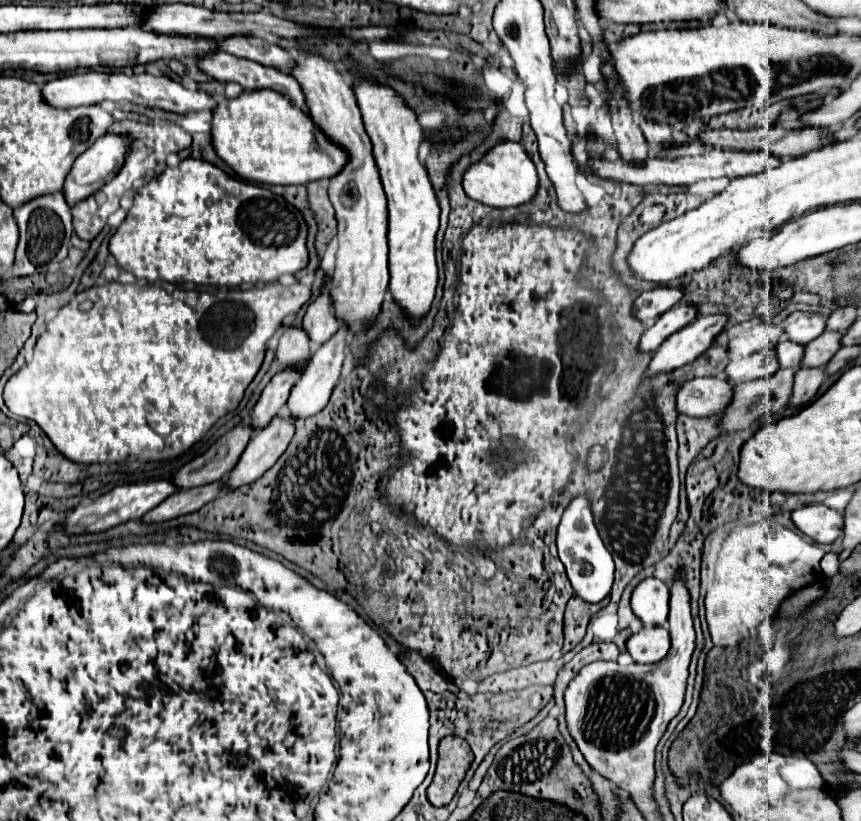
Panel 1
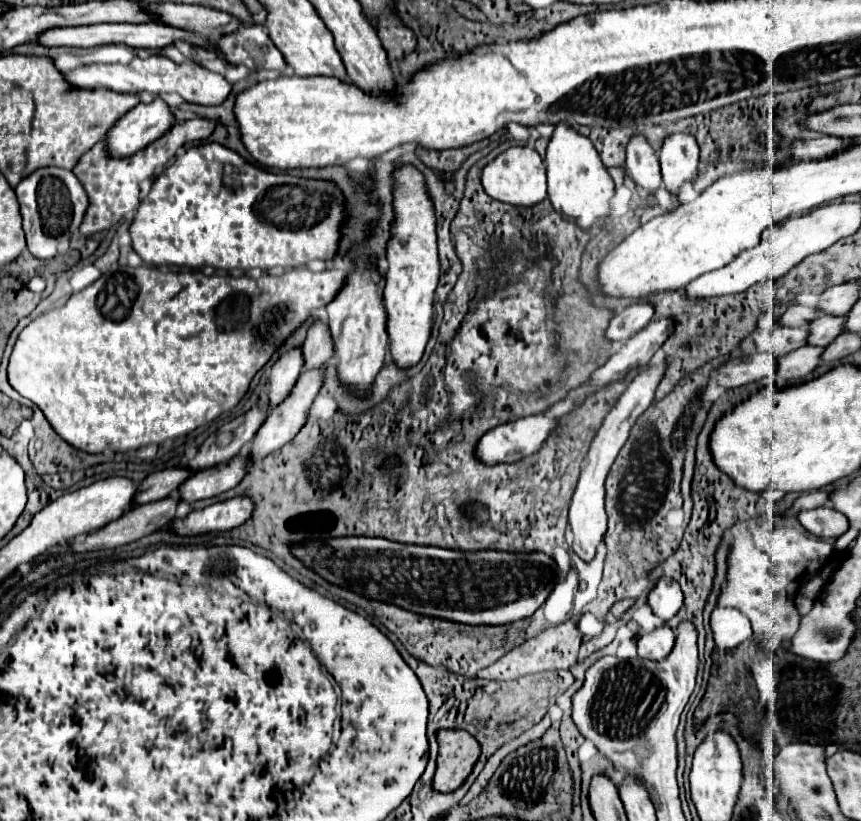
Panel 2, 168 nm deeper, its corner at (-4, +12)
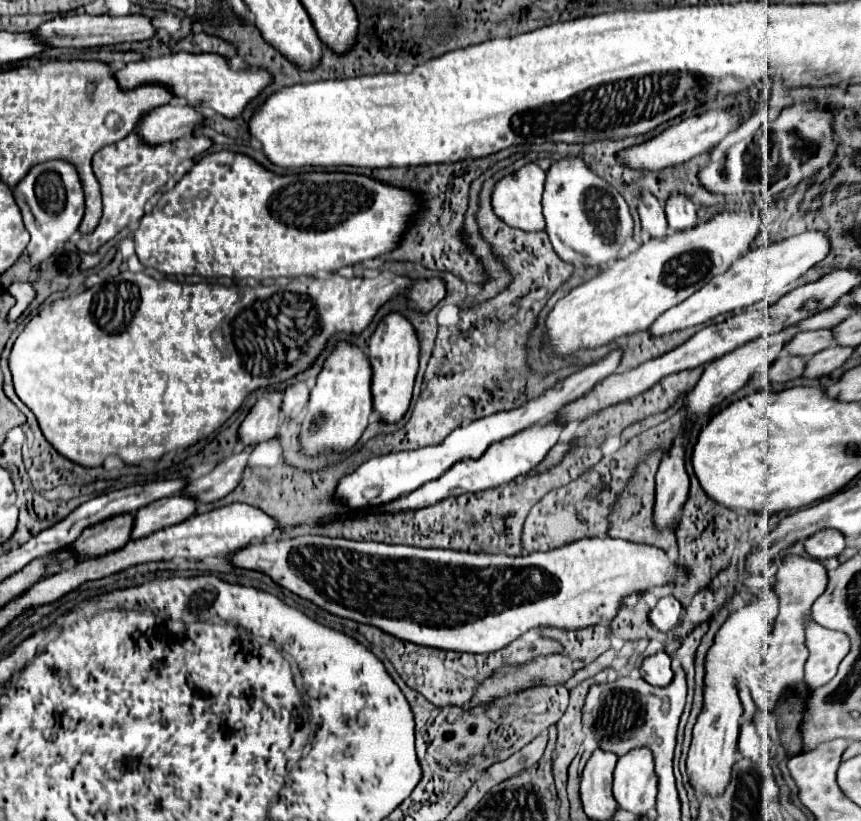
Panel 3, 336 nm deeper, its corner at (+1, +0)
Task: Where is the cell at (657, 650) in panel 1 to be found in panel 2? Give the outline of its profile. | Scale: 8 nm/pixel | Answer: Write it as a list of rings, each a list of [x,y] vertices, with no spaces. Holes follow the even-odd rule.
[[[670,626],[654,628],[652,632],[640,636],[638,640],[638,656],[646,660],[662,660],[670,654],[674,646],[674,630]]]

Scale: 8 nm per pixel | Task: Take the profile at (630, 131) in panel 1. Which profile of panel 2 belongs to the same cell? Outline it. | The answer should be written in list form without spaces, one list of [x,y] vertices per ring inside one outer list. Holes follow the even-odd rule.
[[[636,134],[630,138],[626,146],[626,168],[634,182],[638,182],[644,190],[656,192],[662,186],[658,152],[648,144],[646,136]]]

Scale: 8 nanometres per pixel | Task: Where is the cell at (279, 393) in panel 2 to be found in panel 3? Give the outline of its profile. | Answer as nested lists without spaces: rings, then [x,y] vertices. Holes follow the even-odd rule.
[[[269,392],[257,400],[237,432],[237,438],[245,446],[255,446],[277,436],[281,420],[281,400],[283,392]]]

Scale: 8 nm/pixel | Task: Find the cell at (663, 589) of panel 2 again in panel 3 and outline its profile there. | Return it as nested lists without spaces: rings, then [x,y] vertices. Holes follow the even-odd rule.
[[[665,596],[657,602],[657,606],[651,610],[649,618],[653,622],[653,626],[657,626],[661,632],[669,632],[673,630],[683,614],[683,606],[675,596]]]

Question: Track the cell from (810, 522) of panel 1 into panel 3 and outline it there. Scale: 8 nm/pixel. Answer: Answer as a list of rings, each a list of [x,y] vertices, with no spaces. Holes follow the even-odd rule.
[[[823,530],[807,538],[805,550],[815,560],[827,560],[839,556],[845,550],[845,536],[835,530]]]

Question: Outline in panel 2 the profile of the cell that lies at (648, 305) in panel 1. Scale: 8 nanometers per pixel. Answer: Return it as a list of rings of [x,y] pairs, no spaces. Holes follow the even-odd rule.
[[[650,300],[634,302],[612,318],[606,336],[612,342],[624,342],[636,332],[640,332],[652,318],[654,318],[654,306]]]

